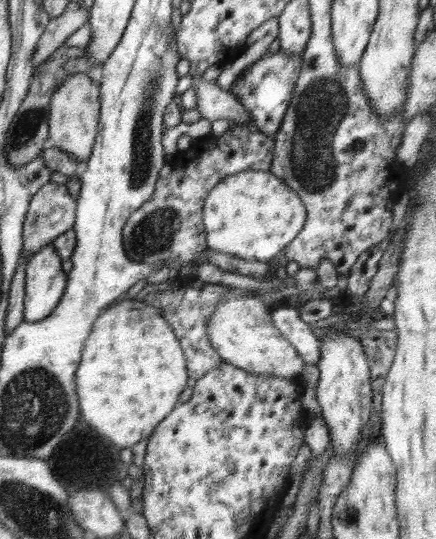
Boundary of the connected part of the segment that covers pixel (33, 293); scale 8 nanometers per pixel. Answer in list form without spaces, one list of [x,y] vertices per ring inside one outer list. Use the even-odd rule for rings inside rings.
[[[51,244],[29,257],[24,298],[24,321],[27,323],[41,321],[58,308],[69,281],[69,275],[63,271],[62,261]]]

